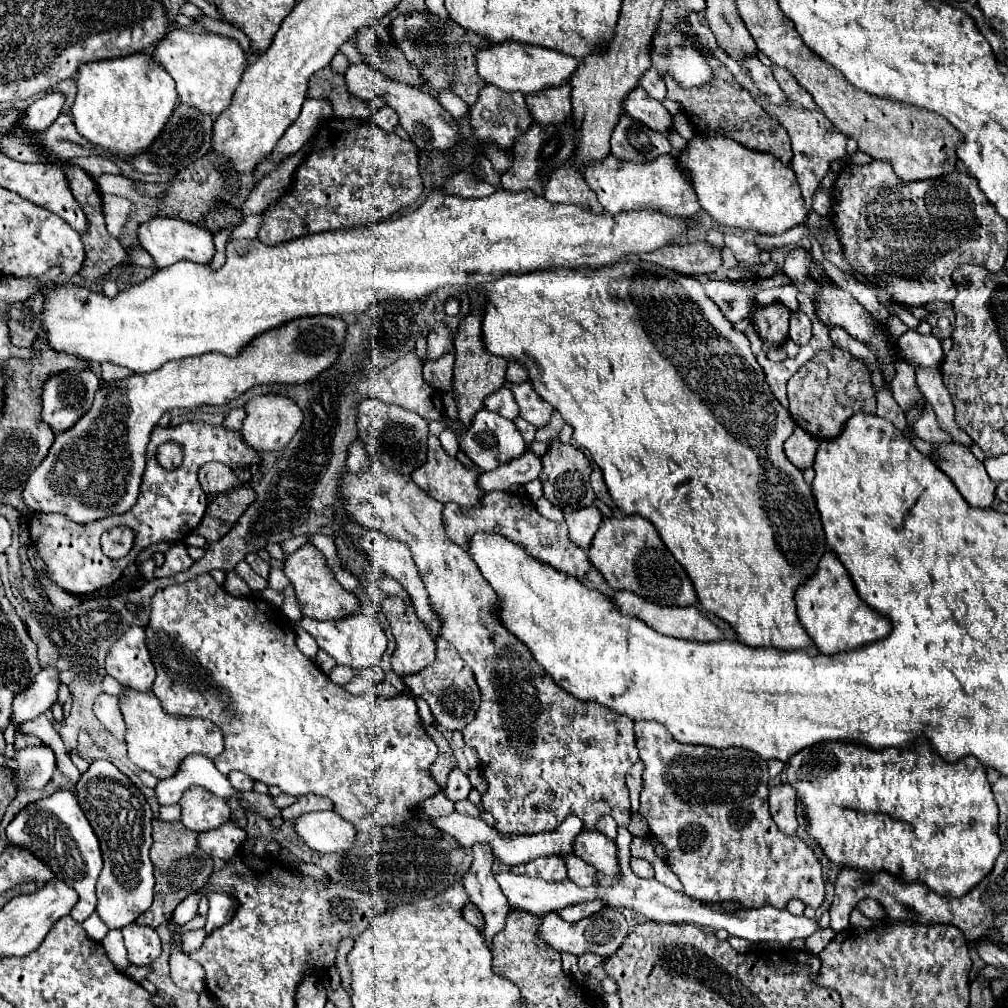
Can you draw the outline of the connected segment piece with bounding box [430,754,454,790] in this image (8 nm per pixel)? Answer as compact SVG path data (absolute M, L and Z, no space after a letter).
M440 754L440 756L436 758L436 762L432 764L430 774L432 774L434 782L440 786L440 790L444 788L444 782L448 782L448 774L450 774L452 766L454 766L454 758L448 758L448 756L444 756L444 754Z

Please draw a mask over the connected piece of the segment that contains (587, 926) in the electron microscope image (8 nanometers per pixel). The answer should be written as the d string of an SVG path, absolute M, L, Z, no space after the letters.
M604 908L594 916L582 918L580 922L574 922L574 924L564 922L556 912L548 912L546 916L542 916L542 922L538 926L538 938L544 940L544 944L554 948L556 952L570 952L574 956L580 956L586 952L600 954L602 958L612 956L620 948L626 936L628 936L628 924L618 908Z

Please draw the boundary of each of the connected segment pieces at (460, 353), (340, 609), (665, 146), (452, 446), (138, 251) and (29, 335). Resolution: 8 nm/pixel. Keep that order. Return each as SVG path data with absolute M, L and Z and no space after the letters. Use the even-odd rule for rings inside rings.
M482 308L472 310L468 316L460 320L458 332L454 336L454 346L456 346L454 390L456 390L456 402L458 402L458 418L462 420L464 426L470 426L474 414L484 408L484 398L506 384L508 360L498 358L486 350L482 340Z
M304 544L304 546L300 550L296 550L294 554L290 554L284 562L284 574L294 586L302 616L308 616L314 620L340 620L340 618L354 614L360 608L358 598L352 592L346 592L336 582L332 572L328 572L326 560L324 560L320 550L316 550L312 544Z
M622 114L618 126L610 138L612 156L624 162L652 162L654 158L670 152L670 142L666 136L650 130L642 122L636 122L628 114Z
M446 428L440 436L440 442L442 442L442 448L444 448L444 452L448 454L448 456L452 456L452 458L456 458L456 454L458 454L458 438L456 438L456 434L450 430L450 428Z
M130 246L130 262L136 264L136 266L148 266L148 268L154 268L152 258L150 258L140 246Z
M10 320L8 322L8 328L10 328L10 342L18 348L30 348L36 340L36 334L26 326L26 324L20 324L20 322L14 322Z

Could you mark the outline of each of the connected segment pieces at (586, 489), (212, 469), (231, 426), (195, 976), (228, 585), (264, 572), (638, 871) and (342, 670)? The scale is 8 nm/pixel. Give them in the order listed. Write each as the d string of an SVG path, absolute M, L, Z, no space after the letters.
M552 438L550 446L546 450L546 454L542 456L542 472L540 472L540 480L544 486L544 498L550 500L554 506L558 506L564 514L570 514L572 510L580 510L586 506L594 504L594 492L590 486L590 462L584 456L582 450L574 448L572 444L562 444L560 438Z
M220 462L204 464L198 472L198 480L200 480L202 490L206 494L220 494L220 492L226 492L234 486L240 486L234 472L228 466L220 464Z
M244 408L232 410L232 412L230 412L230 414L224 418L224 422L222 422L222 428L238 432L238 430L240 430L240 426L242 426L242 420L244 420L244 418L246 418L246 414L244 414Z
M178 931L172 932L174 946L172 946L172 958L170 958L170 976L176 982L176 986L184 990L202 992L204 990L204 968L196 961L191 960L186 954L182 954L181 935Z
M234 571L226 573L224 589L235 597L249 597L252 595L249 586Z
M248 554L246 556L246 562L252 566L252 570L256 572L256 574L260 574L262 578L268 578L268 572L270 572L270 564L268 562L264 562L258 554Z
M632 858L630 860L630 868L636 876L640 878L654 878L654 868L648 860L642 860L642 858Z
M334 666L332 670L330 670L330 680L334 682L334 684L338 684L338 686L346 686L348 682L352 682L352 678L354 678L354 670L350 670L348 666Z

